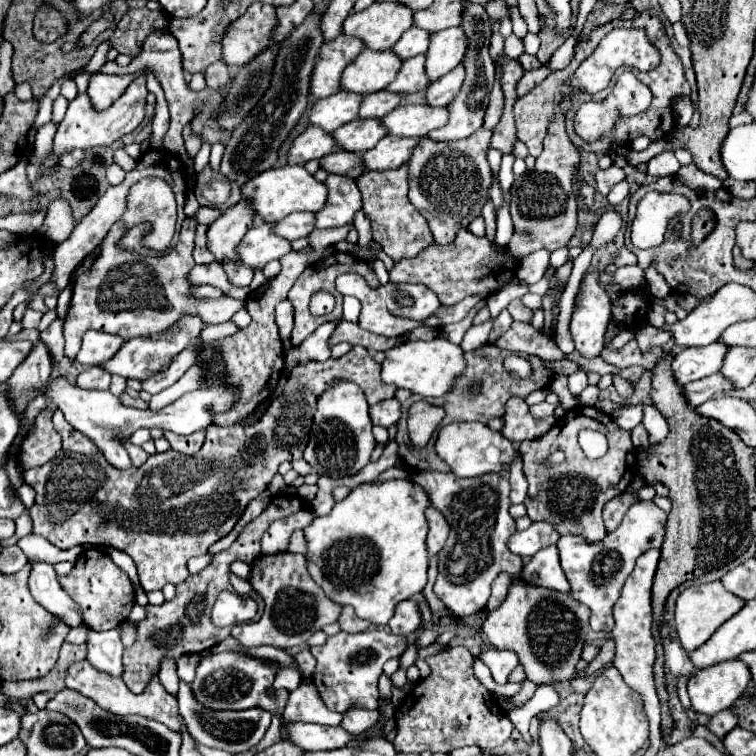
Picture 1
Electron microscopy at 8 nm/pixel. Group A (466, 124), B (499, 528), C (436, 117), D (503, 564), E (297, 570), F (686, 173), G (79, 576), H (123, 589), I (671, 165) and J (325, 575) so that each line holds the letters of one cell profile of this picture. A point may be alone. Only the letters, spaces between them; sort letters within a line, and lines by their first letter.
A
B D
C
E
F
G H
I
J

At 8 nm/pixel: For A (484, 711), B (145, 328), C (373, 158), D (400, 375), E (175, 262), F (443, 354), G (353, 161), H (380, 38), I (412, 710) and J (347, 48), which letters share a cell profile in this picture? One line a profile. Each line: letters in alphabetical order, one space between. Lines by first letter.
A I
B E
C
D F
G
H
J

